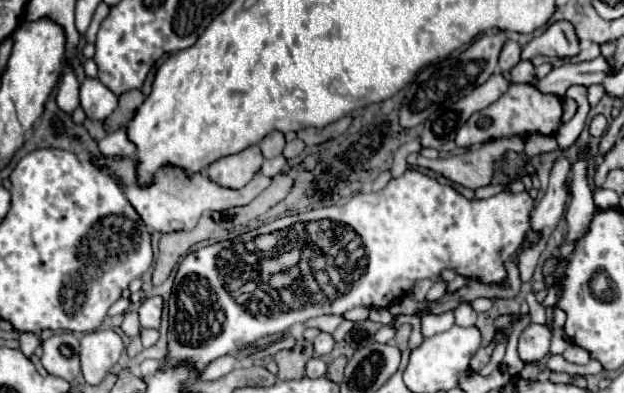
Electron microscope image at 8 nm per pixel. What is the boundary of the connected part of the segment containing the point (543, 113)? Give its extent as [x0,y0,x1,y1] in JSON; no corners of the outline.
[457,85,561,147]

